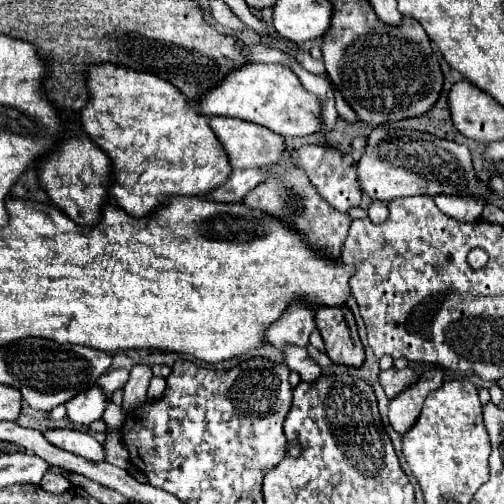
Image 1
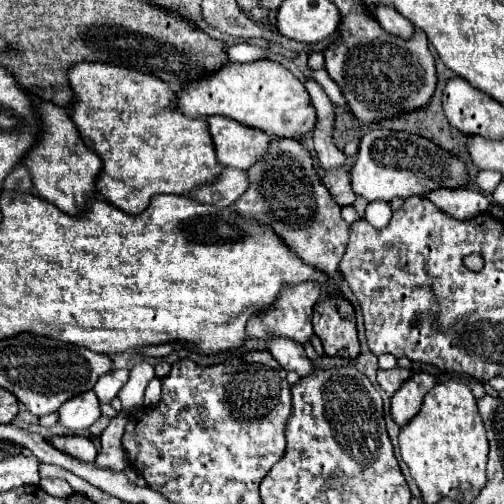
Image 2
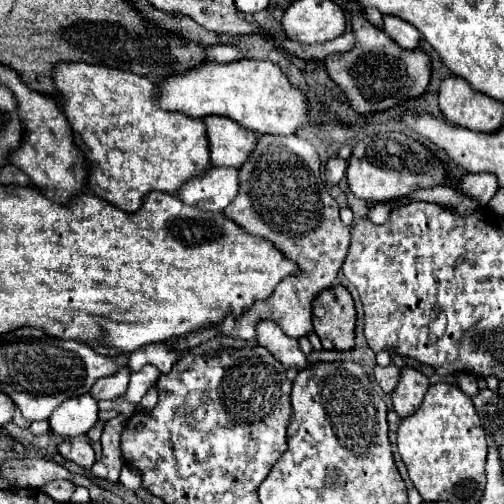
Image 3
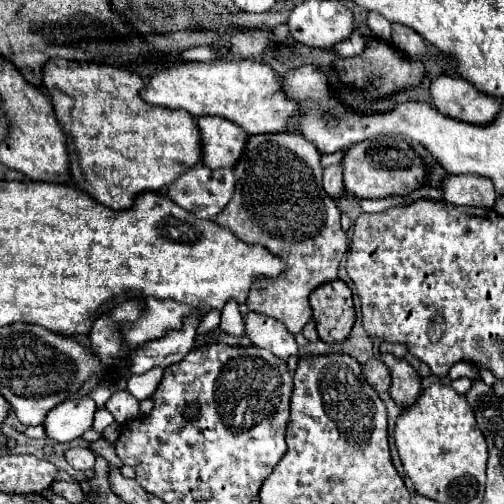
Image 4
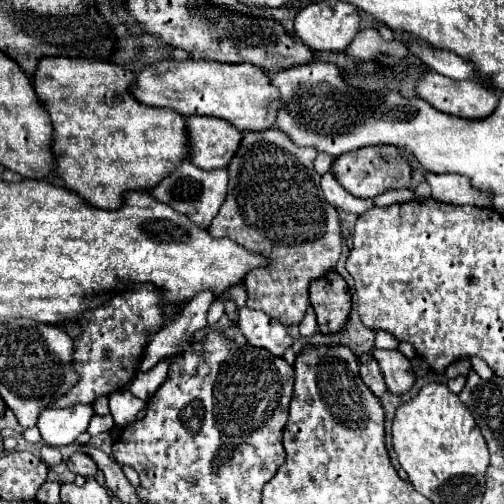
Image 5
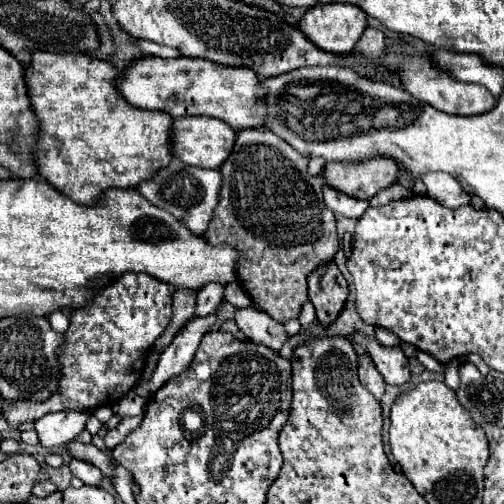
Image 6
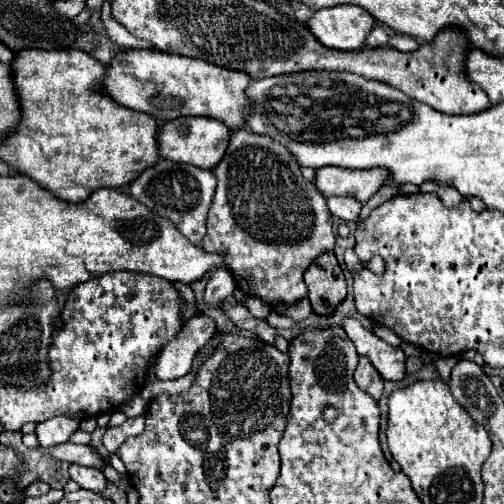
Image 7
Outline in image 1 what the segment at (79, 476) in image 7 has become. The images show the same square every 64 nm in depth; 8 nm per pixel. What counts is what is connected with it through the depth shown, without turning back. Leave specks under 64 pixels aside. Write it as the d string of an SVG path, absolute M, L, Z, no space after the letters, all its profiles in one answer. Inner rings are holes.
M48 430L44 432L46 440L54 446L82 456L86 460L104 460L104 448L96 442L94 436L80 430Z

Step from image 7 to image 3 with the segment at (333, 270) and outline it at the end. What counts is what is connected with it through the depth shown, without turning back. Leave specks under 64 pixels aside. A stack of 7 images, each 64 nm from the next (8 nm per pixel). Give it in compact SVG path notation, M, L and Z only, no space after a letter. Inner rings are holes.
M334 286L316 296L312 302L314 308L314 332L318 334L322 346L326 350L350 350L354 346L354 324L356 324L356 310L350 292L344 286Z

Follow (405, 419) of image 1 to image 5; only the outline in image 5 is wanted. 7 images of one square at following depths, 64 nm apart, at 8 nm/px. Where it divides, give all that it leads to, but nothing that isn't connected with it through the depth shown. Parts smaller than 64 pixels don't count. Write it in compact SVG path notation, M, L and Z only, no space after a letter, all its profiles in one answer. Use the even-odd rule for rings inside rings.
M372 348L372 356L380 364L380 370L384 374L384 380L390 392L404 394L412 388L416 376L410 366L410 360L400 350Z

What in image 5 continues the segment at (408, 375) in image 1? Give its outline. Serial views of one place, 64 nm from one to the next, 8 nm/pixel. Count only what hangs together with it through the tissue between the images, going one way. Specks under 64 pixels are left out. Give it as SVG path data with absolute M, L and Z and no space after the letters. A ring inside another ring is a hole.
M370 354L360 356L358 362L360 362L360 378L364 380L364 384L372 390L376 398L382 398L382 394L386 392L386 382L378 368L378 362Z

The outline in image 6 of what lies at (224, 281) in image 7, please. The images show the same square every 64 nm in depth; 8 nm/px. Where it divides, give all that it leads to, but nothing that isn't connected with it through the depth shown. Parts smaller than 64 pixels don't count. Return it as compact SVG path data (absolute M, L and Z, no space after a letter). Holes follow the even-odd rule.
M216 282L206 284L196 296L196 316L206 316L212 310L216 310L218 304L222 302L224 290L226 290L226 284L216 284Z

